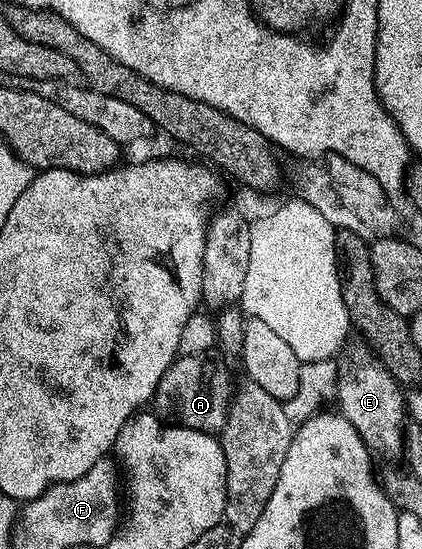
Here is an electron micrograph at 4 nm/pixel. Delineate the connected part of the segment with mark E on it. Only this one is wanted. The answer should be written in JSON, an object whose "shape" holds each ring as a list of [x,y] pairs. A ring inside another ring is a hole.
{"shape":[[[369,356],[369,358],[362,359],[361,362],[348,362],[346,364],[344,362],[339,367],[339,383],[335,401],[338,405],[340,404],[338,406],[339,413],[343,414],[346,420],[350,420],[350,424],[354,424],[358,436],[362,436],[362,440],[373,455],[380,457],[381,454],[384,458],[403,459],[404,431],[406,429],[406,394],[401,383],[397,382],[396,378],[384,367],[381,361]]]}

